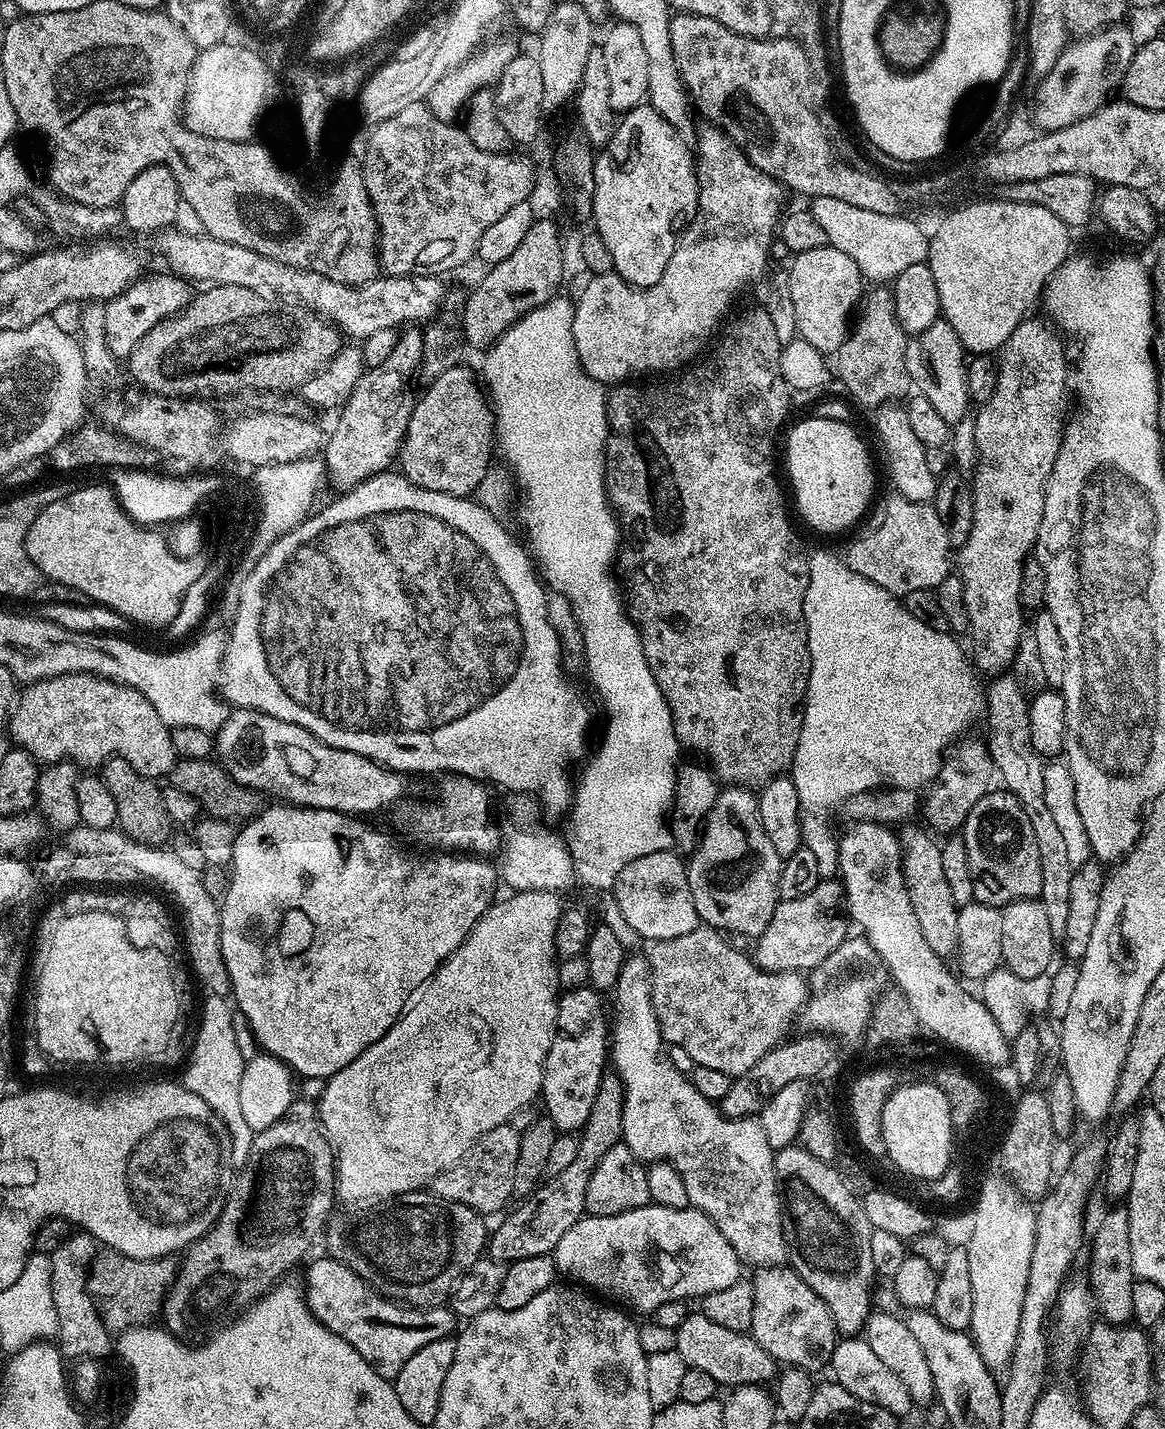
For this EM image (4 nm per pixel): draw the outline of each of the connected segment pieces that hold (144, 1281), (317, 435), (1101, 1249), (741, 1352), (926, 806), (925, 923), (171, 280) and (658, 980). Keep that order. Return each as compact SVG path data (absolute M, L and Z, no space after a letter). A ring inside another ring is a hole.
M109 1251L97 1255L88 1270L88 1293L96 1304L102 1322L109 1333L123 1334L129 1328L143 1325L151 1316L161 1315L164 1298L176 1281L178 1264L172 1256L160 1256L156 1260L139 1260Z
M252 412L249 416L238 417L226 428L222 432L222 448L227 459L229 456L240 464L249 464L252 470L267 464L294 462L319 453L326 443L325 429L300 416L279 416L276 412Z
M1116 1204L1108 1211L1097 1228L1092 1242L1092 1261L1088 1264L1087 1283L1092 1290L1094 1308L1113 1326L1124 1326L1132 1320L1130 1296L1134 1277L1130 1258L1129 1212L1125 1205Z
M702 1310L689 1311L676 1330L676 1350L689 1368L706 1370L717 1385L735 1386L737 1384L767 1385L775 1381L778 1375L777 1361L751 1335L726 1330L726 1326L718 1326L718 1322L710 1322Z
M957 739L945 752L934 783L923 793L925 796L922 796L922 816L924 812L925 818L928 819L927 827L933 833L952 834L963 829L974 802L982 799L993 787L994 765L987 745L981 739L964 739Z
M912 822L905 823L901 827L904 829L899 829L898 832L904 861L904 881L914 912L918 914L918 926L922 926L922 938L926 938L930 950L934 950L934 954L942 958L955 957L960 946L958 942L960 910L954 902L954 894L950 894L948 875L942 870L940 844L932 841L933 837L923 827L915 828L914 825Z
M175 274L168 276L148 276L134 281L122 294L104 304L106 310L106 346L117 361L127 361L128 356L164 320L176 316L188 307L194 295L193 285Z
M699 926L694 930L690 930L688 934L682 934L681 937L655 941L651 945L652 953L647 953L646 959L652 973L652 1005L660 1023L660 1035L664 1037L665 1041L671 1047L673 1044L674 1047L681 1048L692 1059L691 1063L693 1065L701 1064L702 1066L710 1066L713 1070L722 1070L722 1074L735 1078L746 1074L746 1070L750 1070L750 1066L754 1066L754 1062L761 1060L770 1049L776 1047L777 1044L785 1039L786 1033L784 1033L784 1027L799 1012L801 1015L810 989L807 979L800 972L765 972L749 953L747 956L746 953L739 952L731 942L733 943L727 935L721 934L717 929Z

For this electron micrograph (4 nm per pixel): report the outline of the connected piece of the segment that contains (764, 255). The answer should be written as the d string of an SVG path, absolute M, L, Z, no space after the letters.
M704 127L698 132L701 148L695 161L696 180L700 184L696 214L677 239L676 249L670 262L666 262L662 278L649 288L634 288L615 271L610 271L592 276L589 284L581 290L580 297L575 297L572 337L576 353L586 375L593 376L602 385L628 382L638 372L674 368L678 364L687 365L695 361L705 351L703 340L711 341L712 331L721 327L720 319L731 306L732 299L743 288L750 287L763 274L764 267L770 264L768 247L782 219L780 207L784 204L786 189L774 177L767 176L750 163L739 146L719 128Z

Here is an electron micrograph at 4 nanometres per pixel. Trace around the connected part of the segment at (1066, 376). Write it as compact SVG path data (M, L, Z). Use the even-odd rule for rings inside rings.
M1024 319L1000 349L998 386L994 386L994 395L990 402L979 405L977 412L980 413L975 413L974 416L977 456L974 475L970 480L973 526L970 527L965 544L955 553L954 568L964 587L968 627L970 637L972 636L970 660L977 673L1000 674L1011 669L1018 642L1026 631L1026 612L1020 607L1020 583L1029 559L1027 556L1035 549L1040 533L1048 476L1054 470L1054 458L1058 458L1058 450L1064 437L1066 413L1069 411L1070 360L1068 364L1064 344L1059 340L1061 337L1055 327L1032 319Z

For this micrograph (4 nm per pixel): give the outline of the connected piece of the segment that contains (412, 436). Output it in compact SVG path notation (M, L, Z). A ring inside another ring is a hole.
M459 364L448 370L437 380L429 383L424 388L425 392L419 393L418 399L413 403L412 413L410 414L410 422L408 423L408 429L404 435L404 441L400 443L400 454L398 457L399 471L404 475L411 484L418 486L419 488L425 488L426 490L434 490L435 492L441 492L442 494L450 494L451 496L467 496L471 497L473 493L479 489L481 481L489 473L488 468L488 447L493 447L494 444L494 413L489 397L486 395L485 389L482 387L481 381L471 372L470 369L464 368L465 365Z

